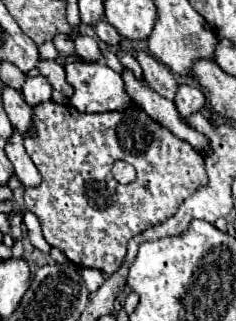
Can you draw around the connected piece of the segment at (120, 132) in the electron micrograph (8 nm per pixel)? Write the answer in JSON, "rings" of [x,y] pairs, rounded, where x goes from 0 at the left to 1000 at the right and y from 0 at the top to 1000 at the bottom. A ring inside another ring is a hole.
{"rings":[[[199,315],[148,333],[140,402],[148,421],[106,421],[106,464],[165,526],[182,570],[165,583],[106,589],[106,651],[157,670],[199,757],[267,782],[326,832],[394,832],[479,857],[530,807],[547,745],[614,707],[648,707],[648,695],[691,695],[733,676],[758,639],[877,564],[860,483],[801,445],[758,439],[597,333],[386,358],[335,352],[301,327]],[[496,495],[530,495],[572,520],[581,551],[564,570],[513,576],[487,564],[470,520]]]}

